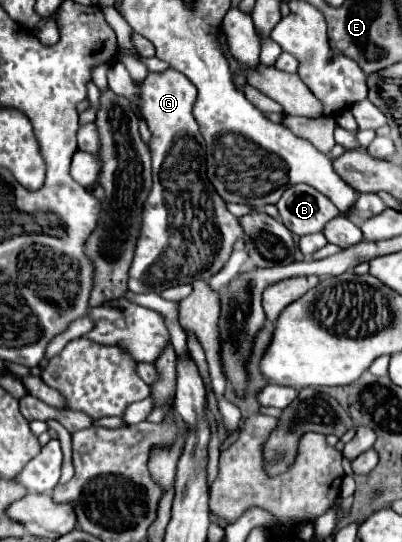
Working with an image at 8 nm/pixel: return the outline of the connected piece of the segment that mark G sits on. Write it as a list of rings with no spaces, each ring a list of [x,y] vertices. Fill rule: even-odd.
[[[116,62],[108,70],[108,86],[116,94],[126,96],[132,102],[132,110],[136,110],[136,106],[140,108],[140,114],[144,116],[152,132],[150,152],[152,152],[154,186],[142,212],[142,234],[138,238],[134,262],[128,272],[128,288],[136,294],[146,294],[146,292],[160,294],[170,286],[192,284],[198,278],[208,280],[228,260],[232,252],[232,244],[238,240],[238,236],[242,236],[242,228],[238,224],[238,218],[226,210],[226,202],[216,194],[214,186],[206,178],[206,142],[192,116],[192,106],[196,100],[194,84],[182,72],[168,68],[164,72],[150,72],[138,88],[132,84],[132,78],[126,72],[124,64]]]

